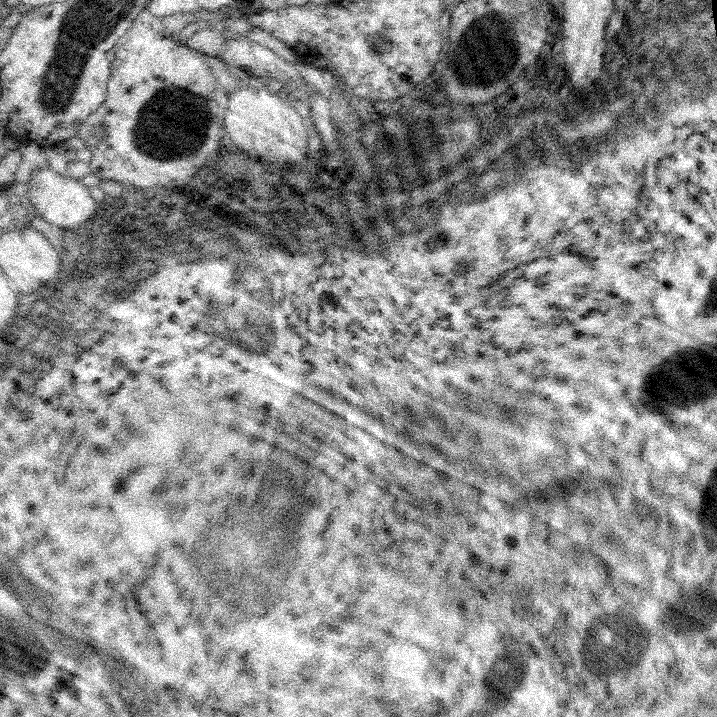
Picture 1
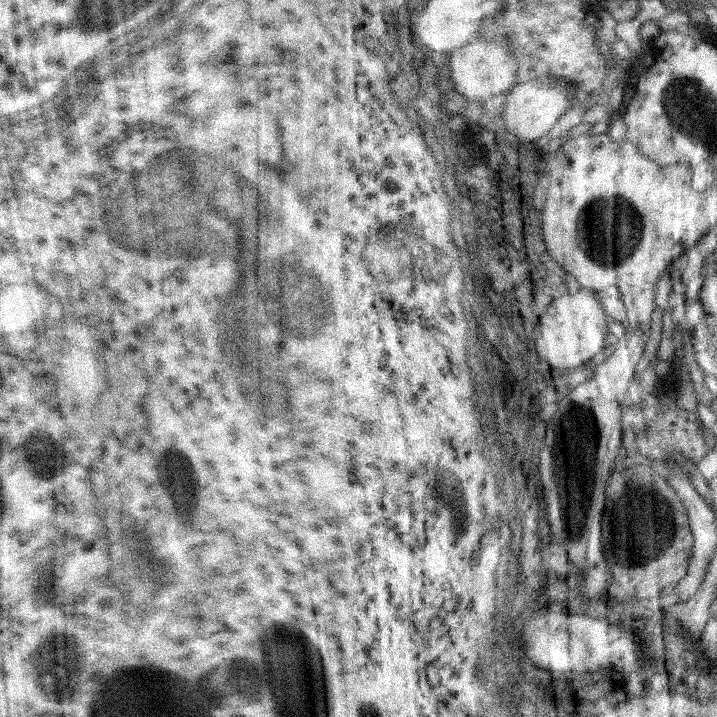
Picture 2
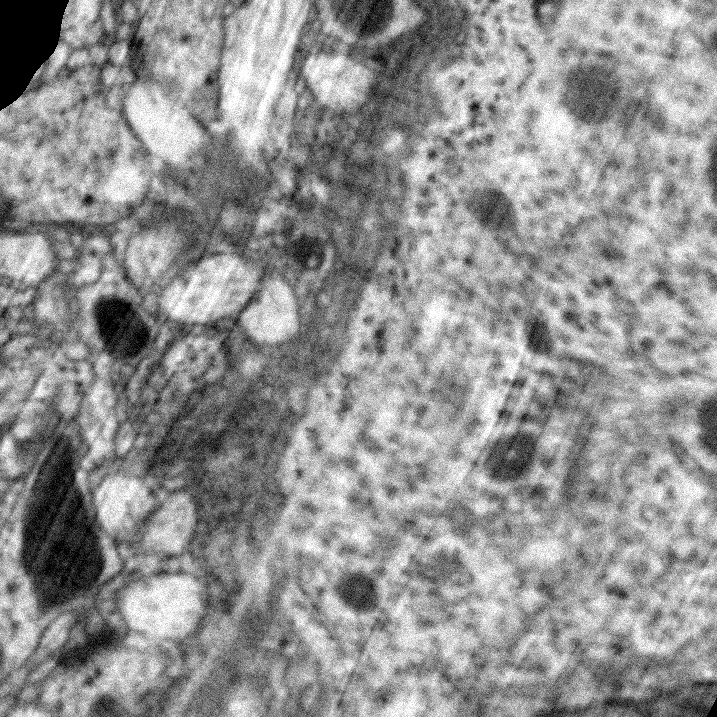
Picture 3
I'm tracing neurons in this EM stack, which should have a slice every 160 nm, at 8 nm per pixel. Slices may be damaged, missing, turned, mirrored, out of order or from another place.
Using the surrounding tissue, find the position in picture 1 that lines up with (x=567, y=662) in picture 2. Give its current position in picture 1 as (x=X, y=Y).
(x=597, y=81)

